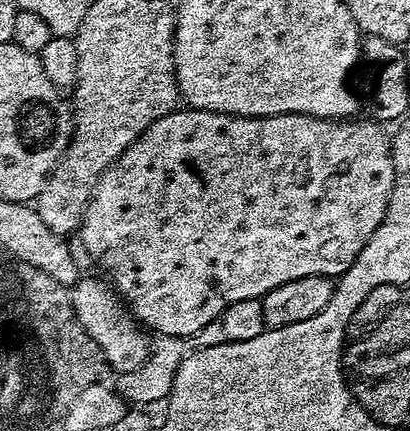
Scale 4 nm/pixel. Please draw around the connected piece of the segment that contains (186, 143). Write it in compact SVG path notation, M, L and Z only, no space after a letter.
M175 109L164 117L160 117L160 121L156 121L151 125L151 127L148 128L131 147L124 149L124 153L111 165L111 167L106 168L106 170L102 172L102 176L98 182L98 188L95 189L94 196L90 198L90 202L87 203L86 210L82 213L82 222L80 224L80 236L82 235L82 243L86 246L87 253L107 271L105 274L108 276L109 282L113 284L118 294L122 296L126 306L130 308L134 318L142 324L143 328L149 329L159 336L179 335L193 337L197 335L198 331L204 329L209 322L219 318L222 310L228 305L232 305L232 301L261 299L262 296L268 294L272 289L276 289L276 285L284 285L284 281L296 281L296 277L308 277L309 275L340 277L348 268L350 268L352 261L356 261L360 249L364 249L364 245L368 245L372 233L376 233L380 221L384 221L386 210L388 209L388 201L392 197L392 189L394 188L394 153L392 150L392 139L389 134L385 135L385 133L378 128L381 126L379 126L377 122L371 121L366 117L354 117L349 121L335 121L332 119L312 117L311 115L240 117L239 115L225 115L224 113L216 113L215 111L182 110L183 109Z

